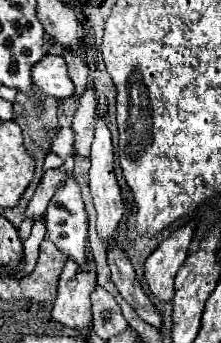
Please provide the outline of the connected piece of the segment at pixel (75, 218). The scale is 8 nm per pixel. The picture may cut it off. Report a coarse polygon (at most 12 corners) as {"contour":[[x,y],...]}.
{"contour":[[70,173],[46,209],[48,239],[88,269],[88,213]]}

